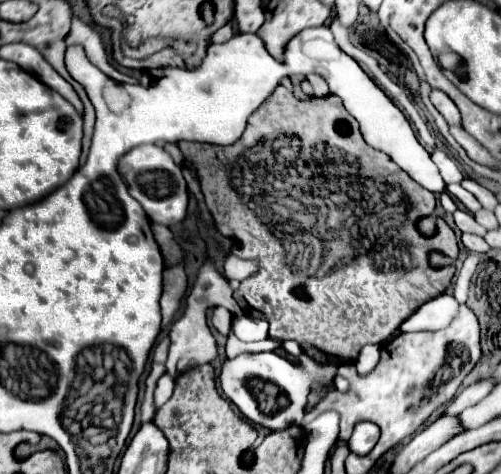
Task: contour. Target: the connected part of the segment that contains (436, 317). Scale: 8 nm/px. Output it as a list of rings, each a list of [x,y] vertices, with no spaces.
[[[443,293],[421,305],[409,319],[405,319],[401,331],[439,331],[441,327],[447,327],[451,323],[457,311],[459,303],[455,301],[455,297]]]

